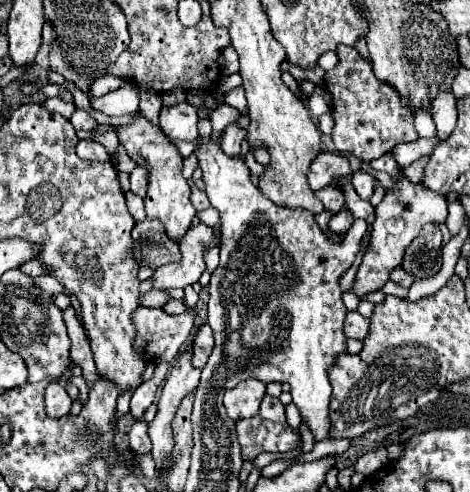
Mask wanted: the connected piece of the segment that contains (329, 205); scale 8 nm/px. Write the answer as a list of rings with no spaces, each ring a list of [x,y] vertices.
[[[327,185],[325,189],[319,189],[315,193],[319,197],[319,201],[323,203],[325,211],[331,211],[331,213],[337,213],[339,209],[343,209],[343,193],[333,187],[333,185]]]

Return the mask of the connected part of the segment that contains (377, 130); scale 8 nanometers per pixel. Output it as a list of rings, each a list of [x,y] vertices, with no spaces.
[[[339,45],[335,53],[339,63],[325,73],[325,87],[333,97],[335,127],[331,139],[335,149],[351,153],[361,161],[373,161],[401,141],[415,141],[419,135],[413,127],[413,109],[403,103],[397,89],[385,81],[377,81],[371,63],[363,59],[355,47]]]

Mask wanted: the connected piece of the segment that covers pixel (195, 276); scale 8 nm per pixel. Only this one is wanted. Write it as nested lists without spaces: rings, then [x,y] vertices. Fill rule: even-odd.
[[[199,223],[189,229],[185,241],[179,243],[183,259],[179,263],[163,265],[153,273],[153,289],[173,289],[173,287],[187,287],[199,281],[201,273],[205,271],[203,251],[207,245],[219,245],[213,237],[213,229]]]

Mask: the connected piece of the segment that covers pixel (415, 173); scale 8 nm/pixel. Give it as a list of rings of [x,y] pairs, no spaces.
[[[425,155],[423,159],[419,159],[417,163],[411,163],[409,167],[405,167],[405,169],[403,169],[403,175],[405,175],[411,183],[421,183],[421,179],[423,179],[423,171],[425,171],[427,161],[429,161],[429,155]]]

